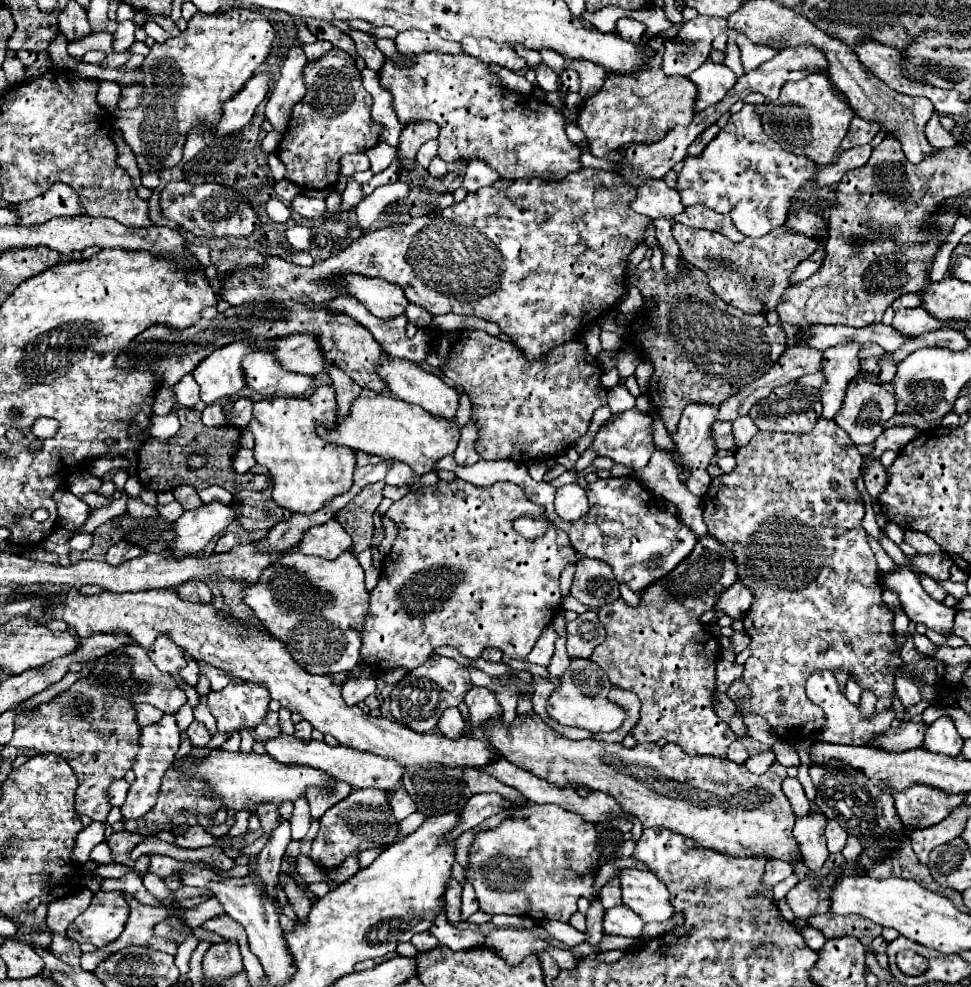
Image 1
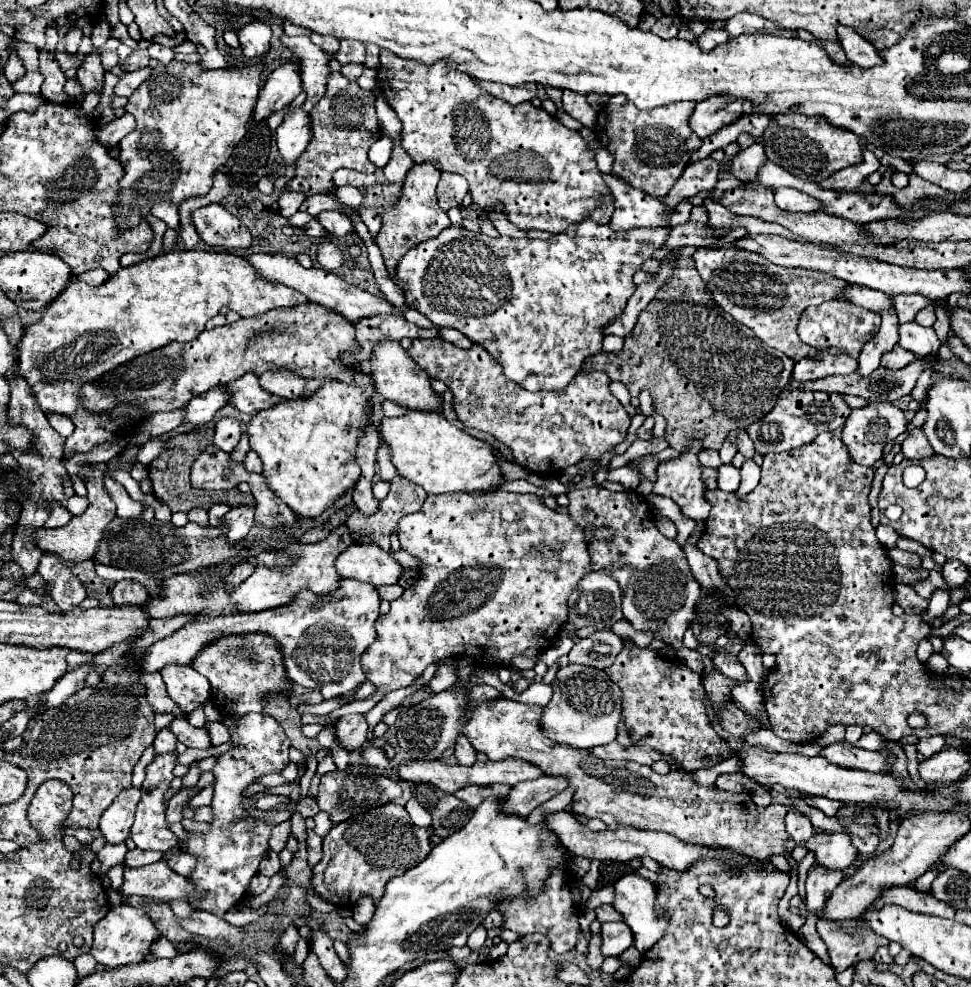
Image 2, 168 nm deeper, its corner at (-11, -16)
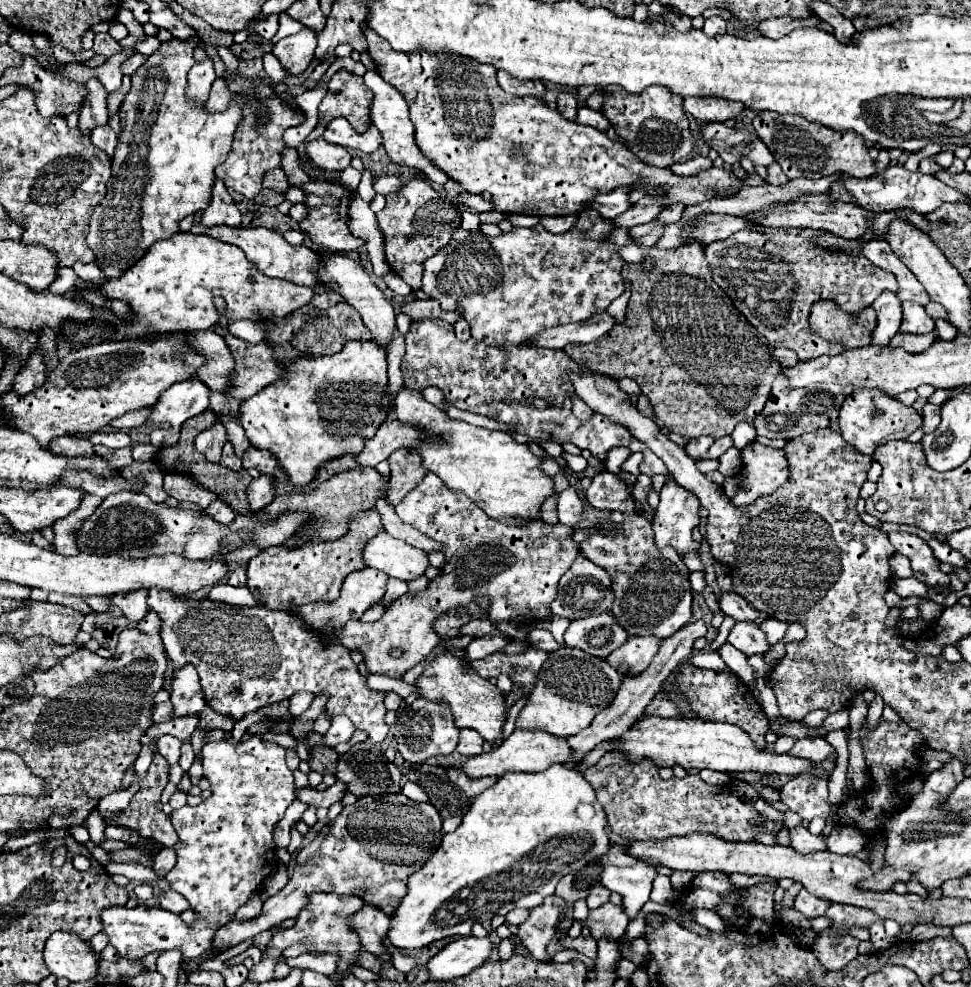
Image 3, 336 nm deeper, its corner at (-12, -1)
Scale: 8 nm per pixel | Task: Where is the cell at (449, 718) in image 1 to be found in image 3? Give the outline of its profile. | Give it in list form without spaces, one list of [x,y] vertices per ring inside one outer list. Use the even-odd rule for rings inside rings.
[[[460,729],[460,743],[456,749],[460,755],[464,755],[464,757],[480,755],[482,745],[484,745],[484,739],[480,737],[480,733],[474,733],[472,729]]]

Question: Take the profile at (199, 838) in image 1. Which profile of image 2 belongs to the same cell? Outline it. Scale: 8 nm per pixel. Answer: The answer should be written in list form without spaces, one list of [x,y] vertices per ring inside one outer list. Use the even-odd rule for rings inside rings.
[[[179,852],[179,854],[171,854],[167,856],[167,864],[171,866],[171,870],[175,870],[181,876],[189,876],[195,870],[195,854],[189,852]]]

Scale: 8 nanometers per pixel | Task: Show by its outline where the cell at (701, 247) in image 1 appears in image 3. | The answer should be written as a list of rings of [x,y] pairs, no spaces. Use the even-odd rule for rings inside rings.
[[[746,228],[726,241],[710,243],[706,247],[706,259],[714,281],[750,325],[756,327],[770,345],[794,349],[800,361],[820,355],[840,355],[844,351],[838,341],[826,341],[812,333],[808,317],[814,303],[832,299],[840,309],[848,311],[848,315],[858,317],[882,291],[898,293],[900,289],[892,273],[864,257],[859,240],[844,239],[825,231],[810,233],[799,228],[763,228],[761,232]]]

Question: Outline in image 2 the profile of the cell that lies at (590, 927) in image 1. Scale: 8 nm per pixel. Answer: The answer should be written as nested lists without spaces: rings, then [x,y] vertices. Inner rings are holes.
[[[593,934],[591,942],[589,942],[589,952],[587,952],[587,962],[591,968],[601,968],[603,962],[603,954],[601,954],[601,934]]]

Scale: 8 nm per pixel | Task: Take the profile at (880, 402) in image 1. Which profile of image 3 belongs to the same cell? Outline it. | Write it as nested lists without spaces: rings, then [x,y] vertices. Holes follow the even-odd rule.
[[[854,389],[840,409],[838,425],[844,441],[848,441],[860,453],[872,455],[878,445],[884,445],[892,439],[908,439],[916,429],[920,429],[922,415],[914,407],[906,407],[876,389]]]

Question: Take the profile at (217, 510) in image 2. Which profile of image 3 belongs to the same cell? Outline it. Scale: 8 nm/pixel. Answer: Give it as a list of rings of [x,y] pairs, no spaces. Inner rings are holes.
[[[216,499],[216,501],[206,509],[206,513],[208,513],[216,523],[220,523],[220,525],[230,525],[230,523],[234,521],[234,517],[236,517],[236,513],[234,513],[224,501],[220,501],[220,499]]]

